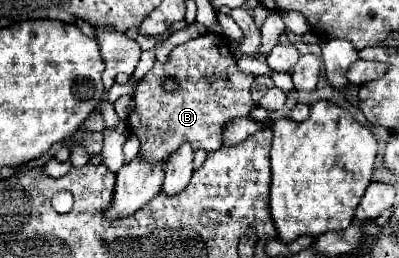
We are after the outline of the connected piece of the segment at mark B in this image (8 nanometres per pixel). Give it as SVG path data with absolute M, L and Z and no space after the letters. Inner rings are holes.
M203 34L173 48L169 60L165 64L155 62L133 94L135 108L129 114L127 124L131 134L141 142L139 156L149 164L165 164L185 142L189 142L193 150L203 148L213 152L221 148L227 122L241 116L249 118L255 108L249 92L253 78L253 74L245 74L237 68L225 36ZM167 80L177 82L173 92L165 92L163 84Z

